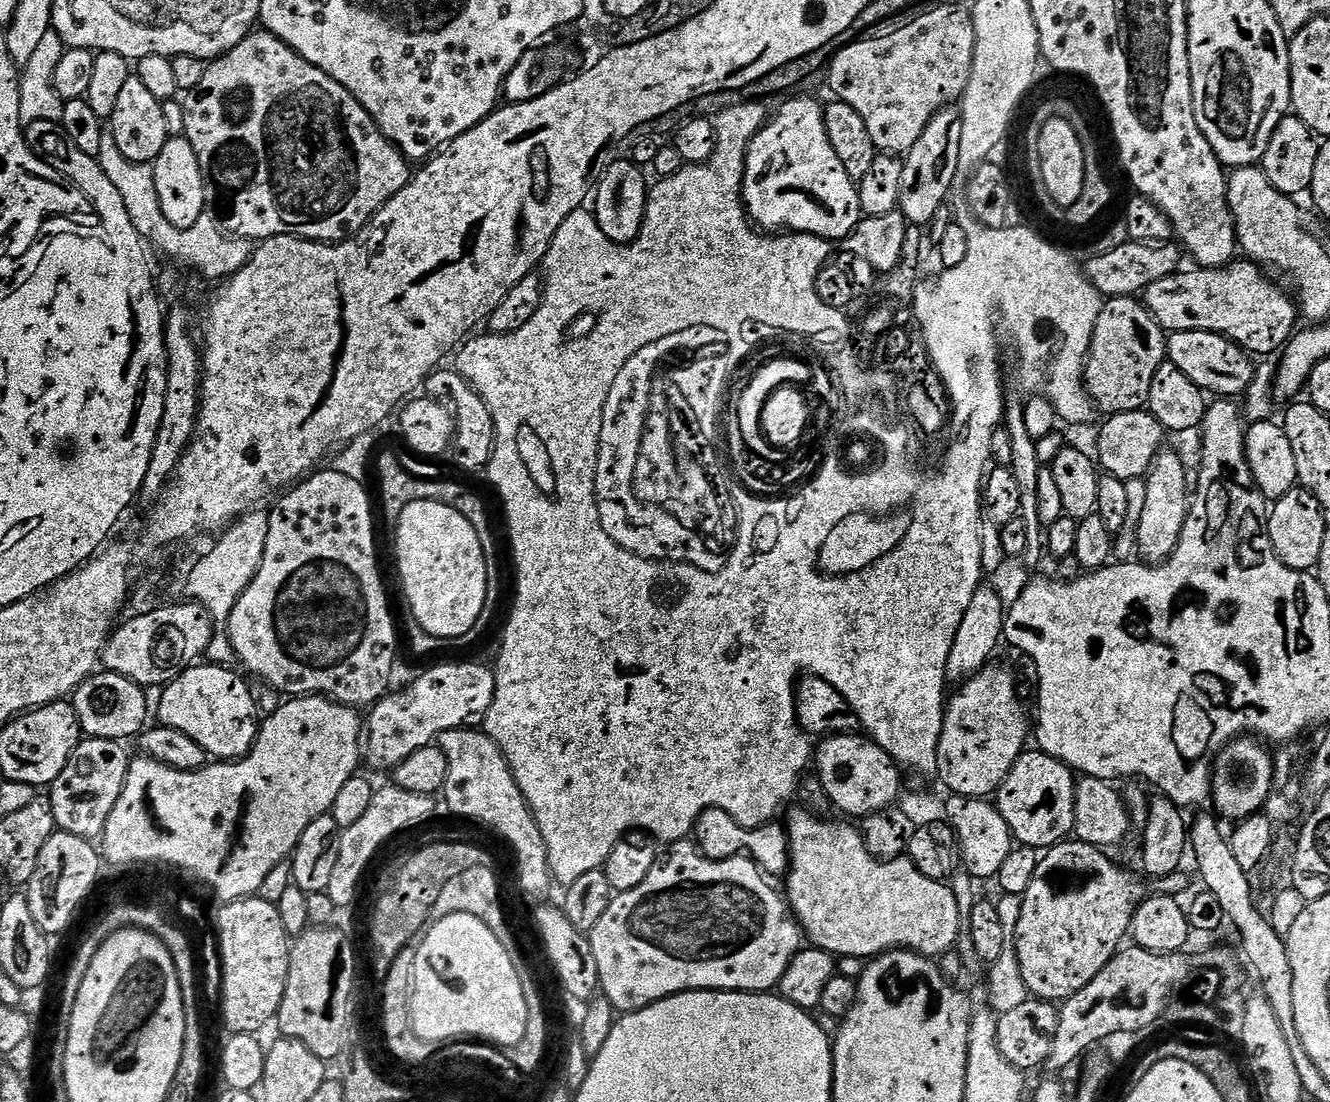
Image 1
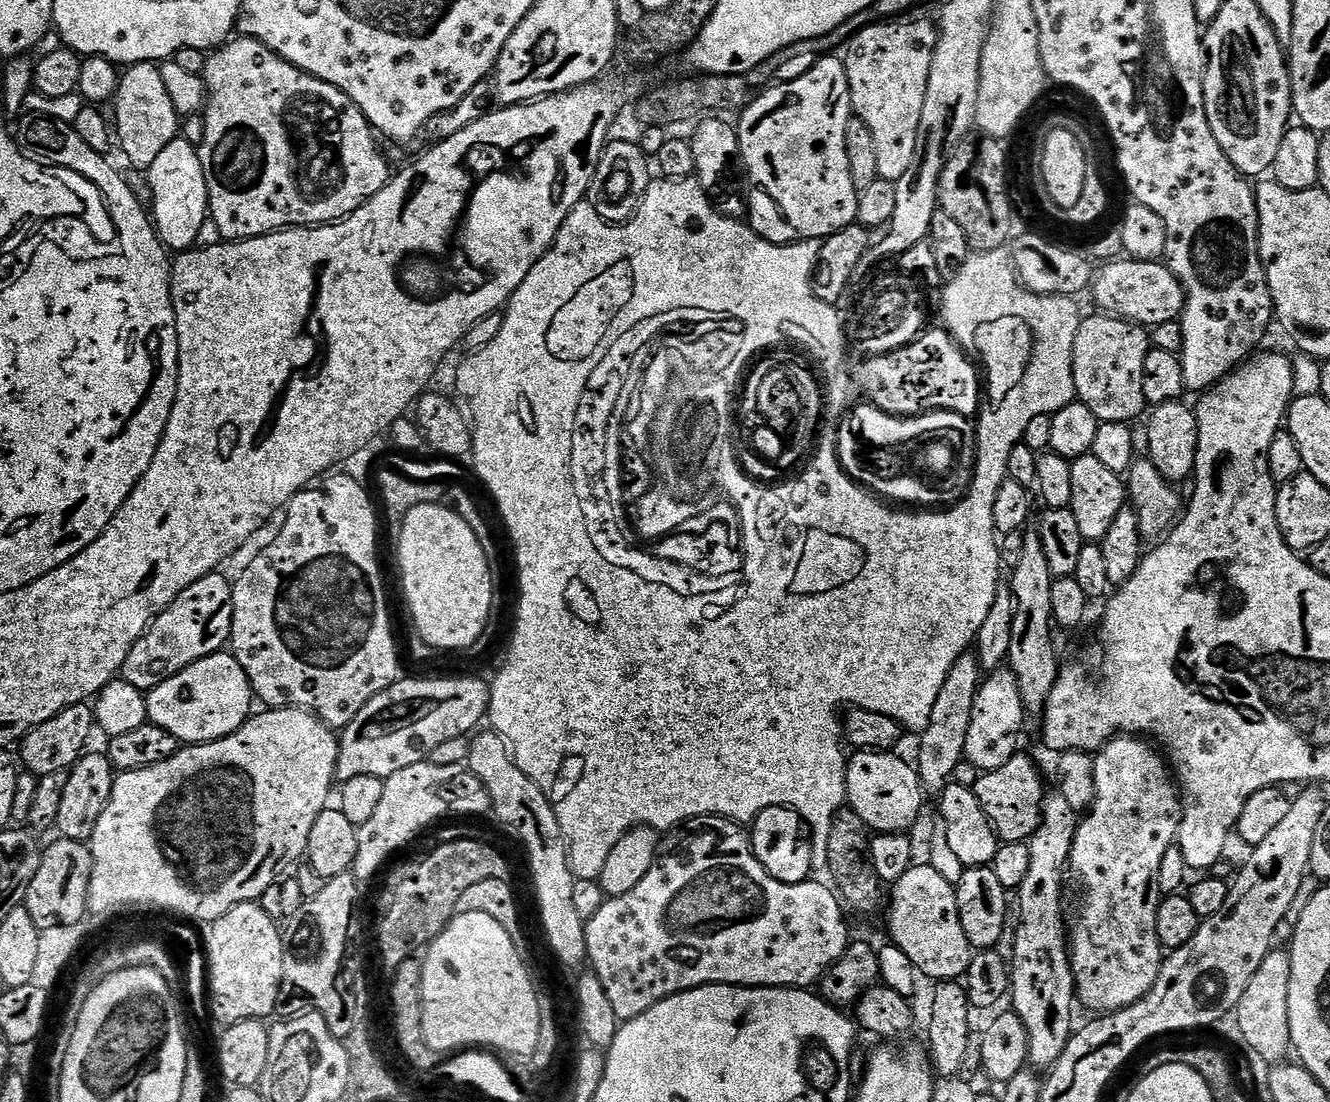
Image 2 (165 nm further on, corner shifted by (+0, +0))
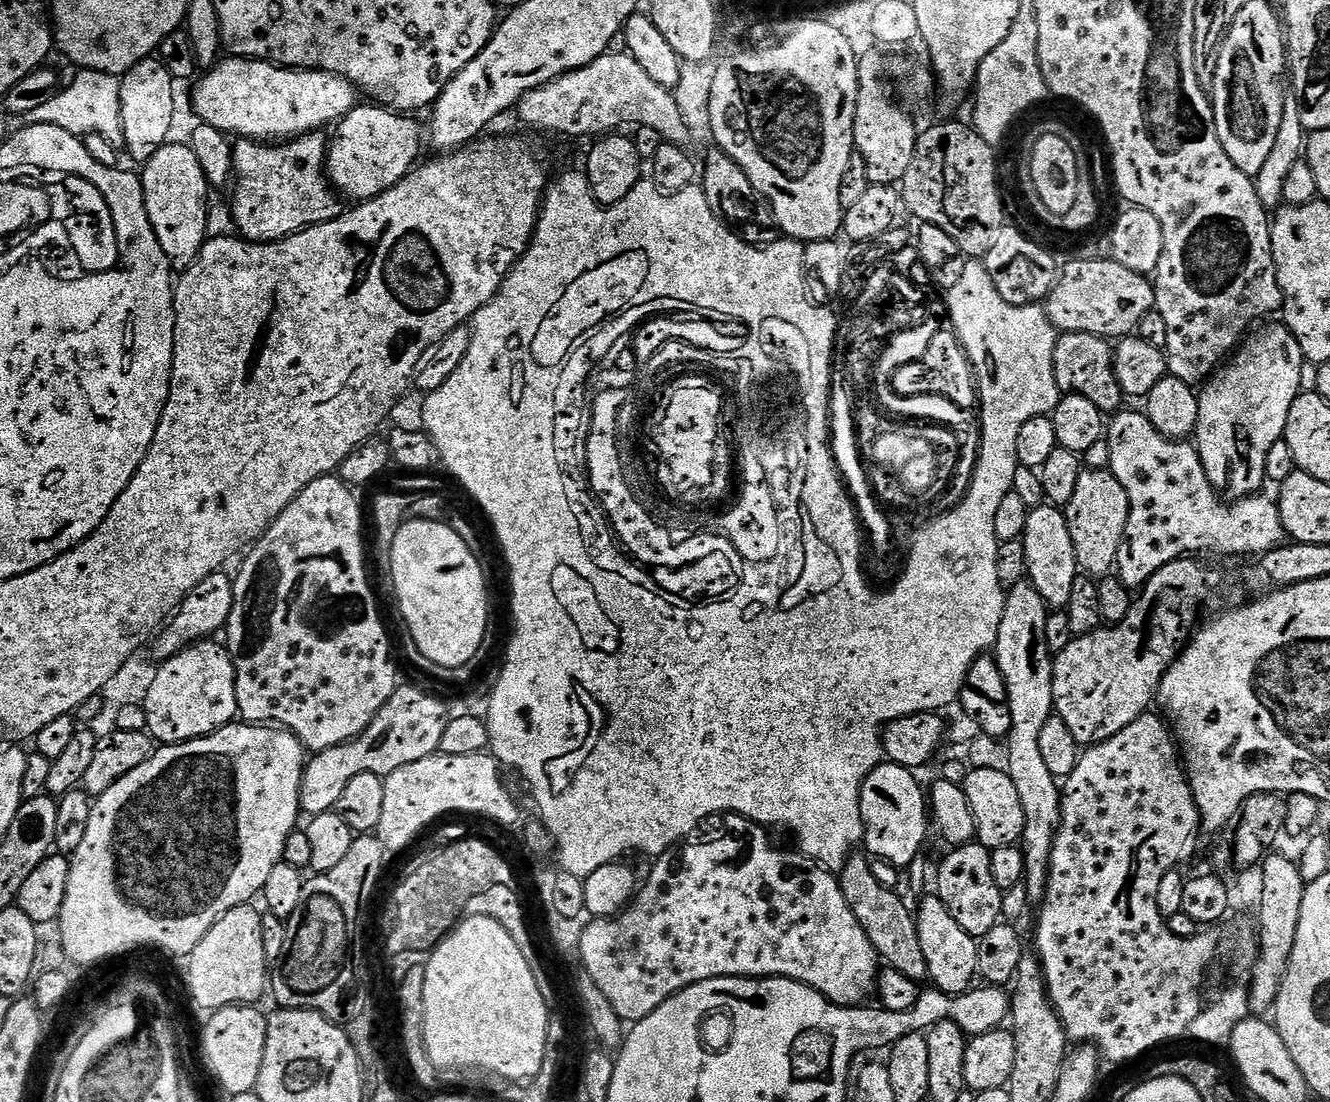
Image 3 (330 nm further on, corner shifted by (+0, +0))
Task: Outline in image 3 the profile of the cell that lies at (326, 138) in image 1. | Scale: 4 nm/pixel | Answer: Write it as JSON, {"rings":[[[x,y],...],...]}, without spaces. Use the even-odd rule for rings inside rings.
{"rings":[[[317,130],[315,132],[307,132],[305,136],[298,136],[295,140],[287,142],[261,142],[258,140],[245,140],[243,138],[237,139],[232,144],[232,170],[234,173],[234,184],[236,182],[236,189],[232,192],[230,197],[230,207],[232,210],[233,222],[235,224],[235,231],[239,233],[245,240],[253,242],[271,242],[273,240],[282,240],[286,236],[291,236],[293,232],[301,232],[304,228],[313,228],[315,224],[325,224],[339,216],[342,211],[341,197],[338,195],[335,188],[332,187],[328,173],[326,171],[326,157],[328,155],[328,140],[323,131]]]}

